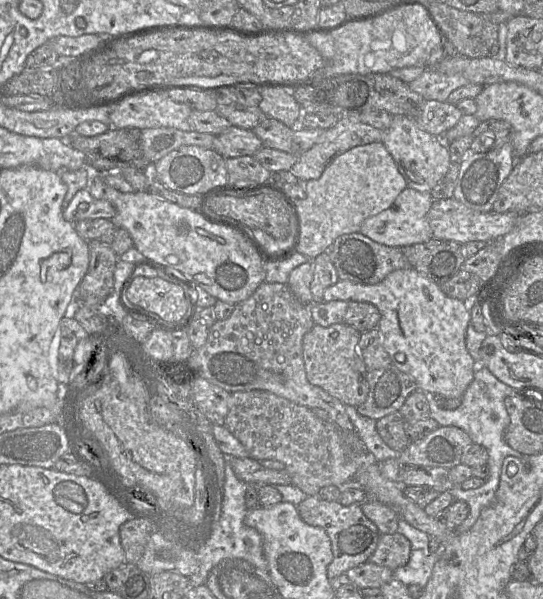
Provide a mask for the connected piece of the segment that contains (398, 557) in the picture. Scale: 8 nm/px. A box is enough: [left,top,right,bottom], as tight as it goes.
[369,532,411,571]

